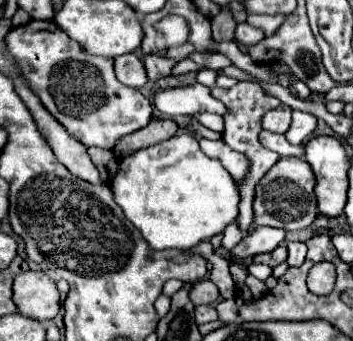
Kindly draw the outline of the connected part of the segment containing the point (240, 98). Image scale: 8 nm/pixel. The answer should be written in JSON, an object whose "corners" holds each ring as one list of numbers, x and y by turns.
{"corners":[[242,81,242,83,236,83,234,87,230,89,220,89,220,87,214,87,212,89,212,95,216,99,220,99,228,111,224,115,224,121,226,121,226,129,222,133,222,139,226,141,226,145,230,145,234,151,242,153,248,157,250,161,250,167,248,167,248,177,244,177,244,181,240,183,240,195,242,195,242,201,240,201,240,215,238,215,238,227,240,231,246,235,252,221,254,221,254,211,252,211,252,201,254,201,254,189,258,185,258,181,268,173,268,169,280,159,276,153,272,153,270,149,264,149,260,145,260,131,262,131,262,117,264,113,268,113,270,109,276,109,280,105,280,99,276,97,270,97,262,91,260,85,256,83,250,83,250,81]]}

